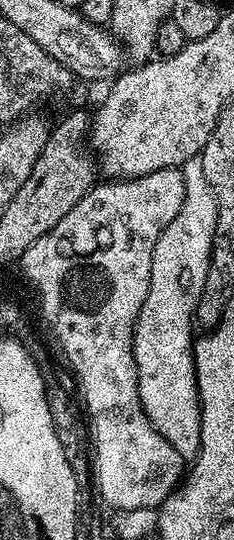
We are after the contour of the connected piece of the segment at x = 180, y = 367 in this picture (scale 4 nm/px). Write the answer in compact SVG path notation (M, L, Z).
M202 159L187 160L181 171L185 178L185 202L181 202L177 218L173 218L173 222L165 226L165 230L157 238L157 246L153 246L149 294L145 294L145 306L141 306L141 314L137 314L133 354L137 362L141 406L149 422L159 431L161 438L165 438L165 442L169 442L169 446L173 446L173 450L181 454L183 461L191 462L201 446L201 410L191 328L193 329L195 324L197 302L201 298L205 278L209 274L211 247L217 230L217 202L213 198L213 190L209 190L209 182L205 182Z

